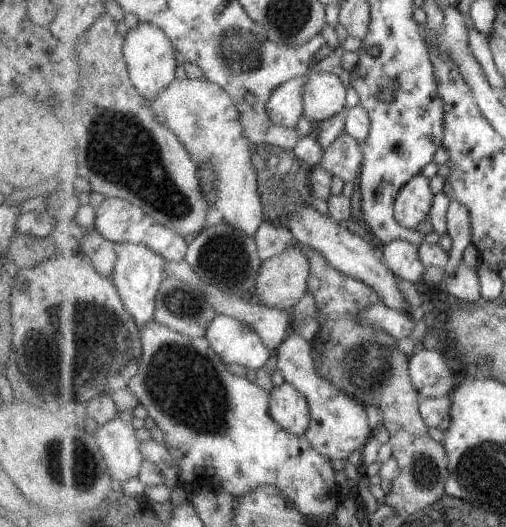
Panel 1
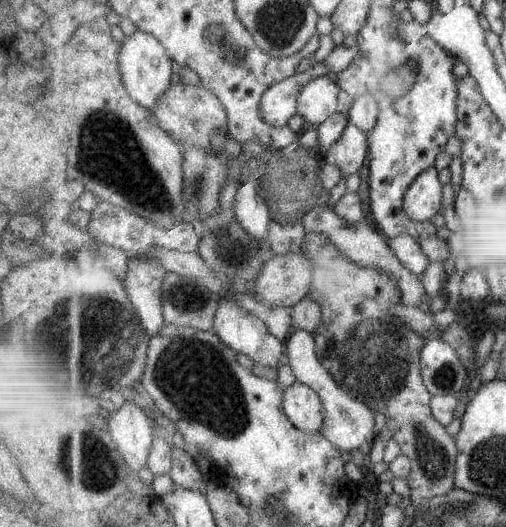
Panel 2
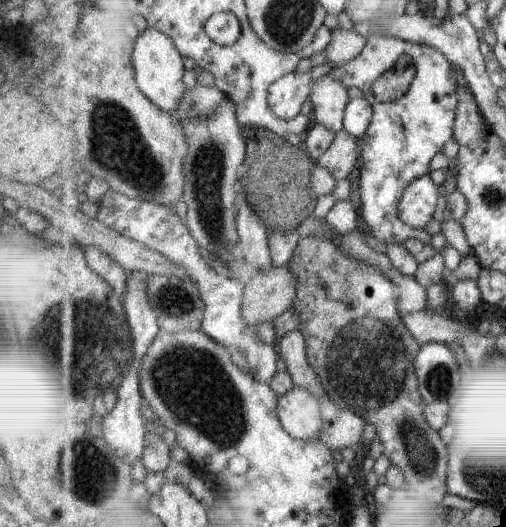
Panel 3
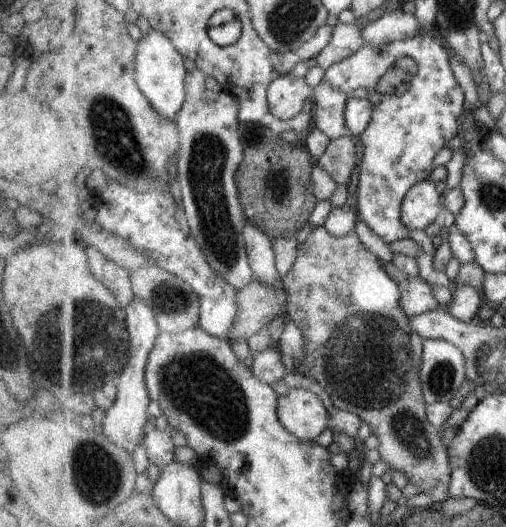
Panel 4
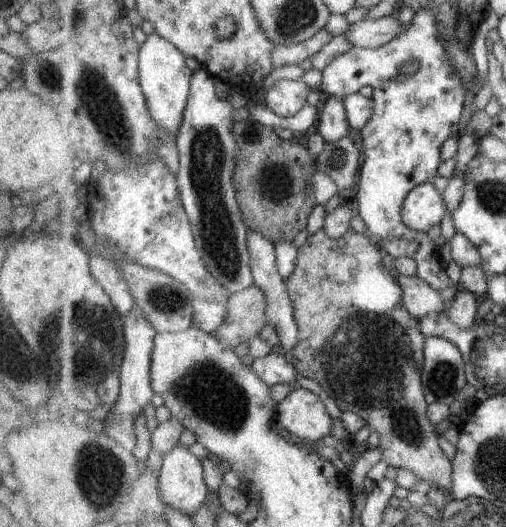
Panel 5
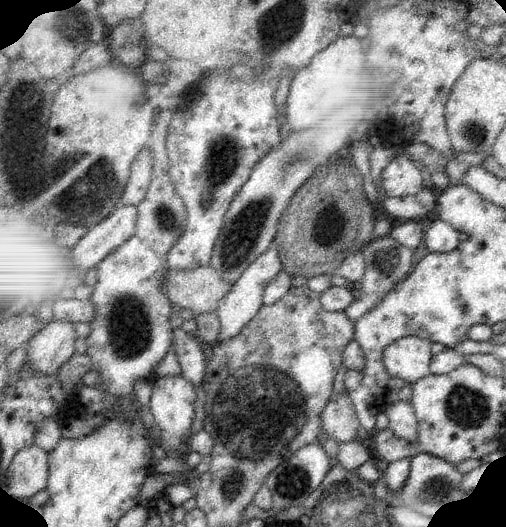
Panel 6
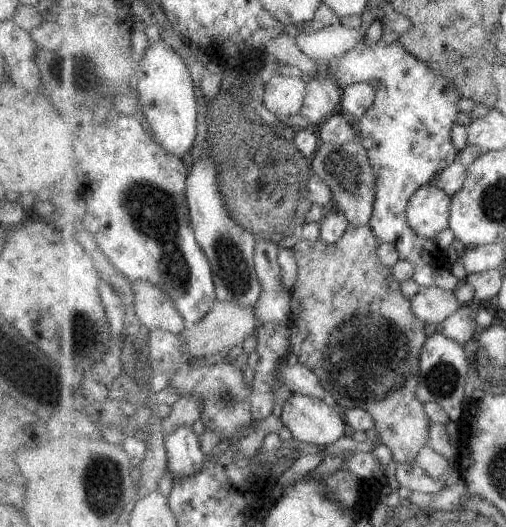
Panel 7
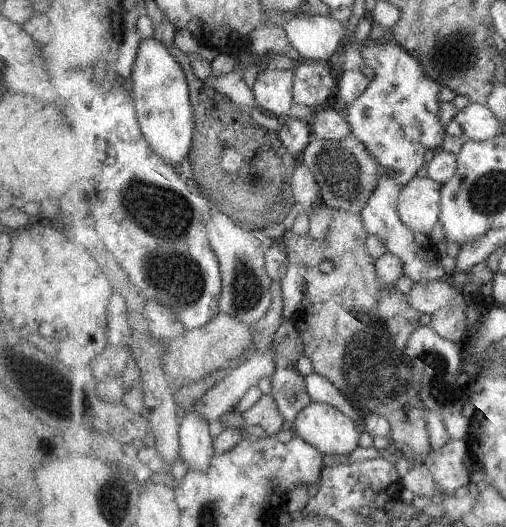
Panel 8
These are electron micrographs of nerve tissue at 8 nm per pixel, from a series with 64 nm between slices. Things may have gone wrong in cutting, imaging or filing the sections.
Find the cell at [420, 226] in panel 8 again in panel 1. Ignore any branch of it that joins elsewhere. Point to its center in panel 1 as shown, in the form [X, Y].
[414, 204]

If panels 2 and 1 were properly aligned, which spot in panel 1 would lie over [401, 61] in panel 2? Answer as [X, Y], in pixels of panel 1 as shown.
[393, 67]

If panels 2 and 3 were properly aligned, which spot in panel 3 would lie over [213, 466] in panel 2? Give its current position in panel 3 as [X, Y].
[205, 472]

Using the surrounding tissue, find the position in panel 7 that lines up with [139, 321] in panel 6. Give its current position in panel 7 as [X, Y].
[221, 387]

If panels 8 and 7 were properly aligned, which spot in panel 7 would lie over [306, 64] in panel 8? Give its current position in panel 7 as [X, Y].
[316, 72]

